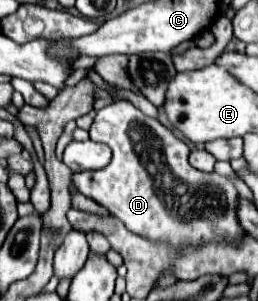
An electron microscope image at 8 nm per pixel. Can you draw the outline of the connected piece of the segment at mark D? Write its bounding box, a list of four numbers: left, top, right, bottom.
[71,100,241,248]

